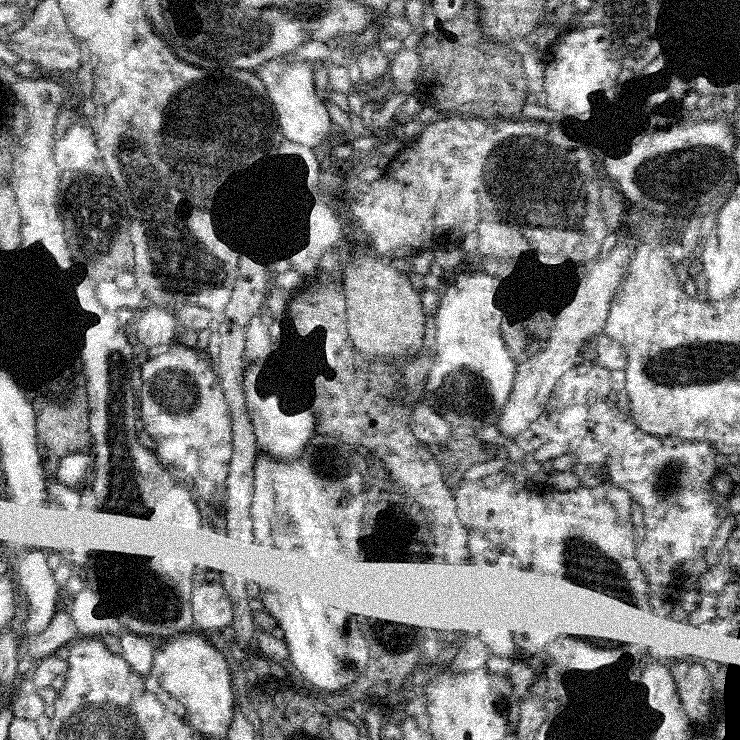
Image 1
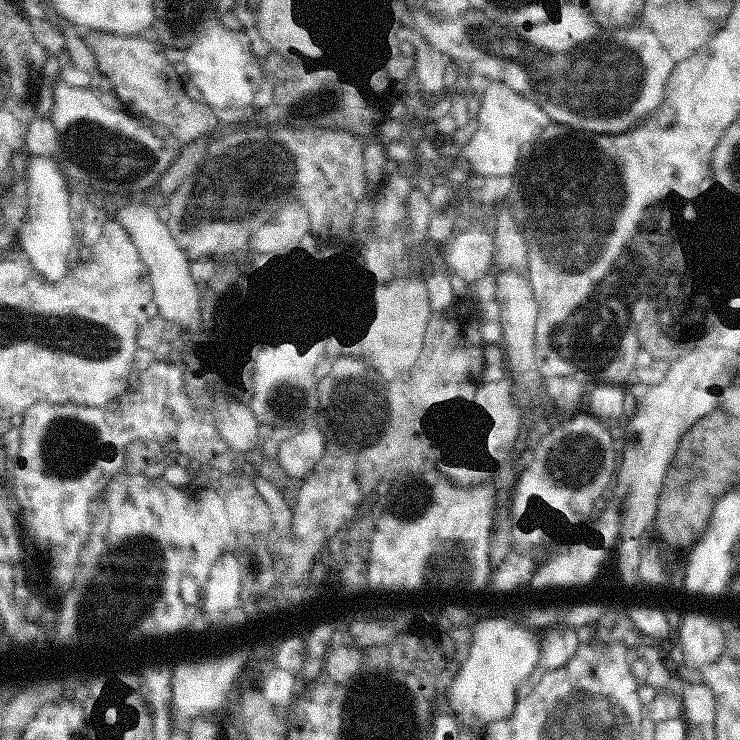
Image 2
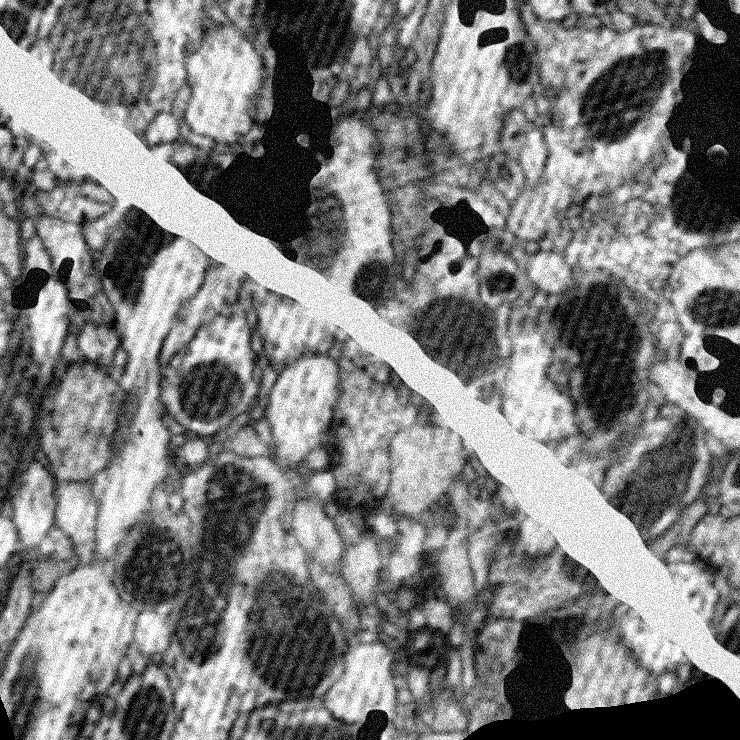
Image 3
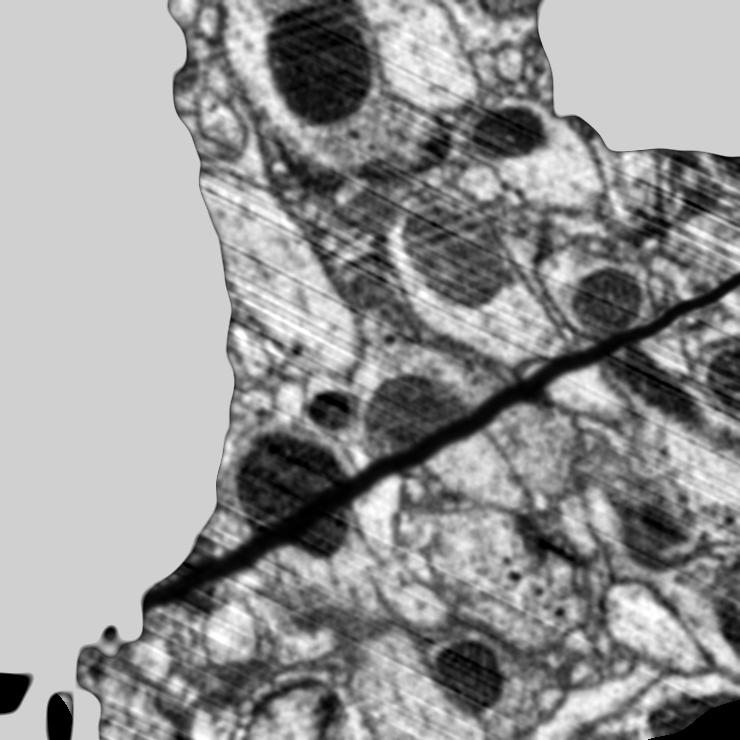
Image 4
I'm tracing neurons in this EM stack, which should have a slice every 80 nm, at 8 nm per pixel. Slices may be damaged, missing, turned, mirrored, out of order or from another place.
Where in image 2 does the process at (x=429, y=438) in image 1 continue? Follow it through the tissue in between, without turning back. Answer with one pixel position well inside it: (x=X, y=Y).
(x=298, y=456)

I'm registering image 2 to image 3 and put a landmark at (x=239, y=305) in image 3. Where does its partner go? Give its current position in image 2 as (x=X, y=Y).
(x=515, y=536)

